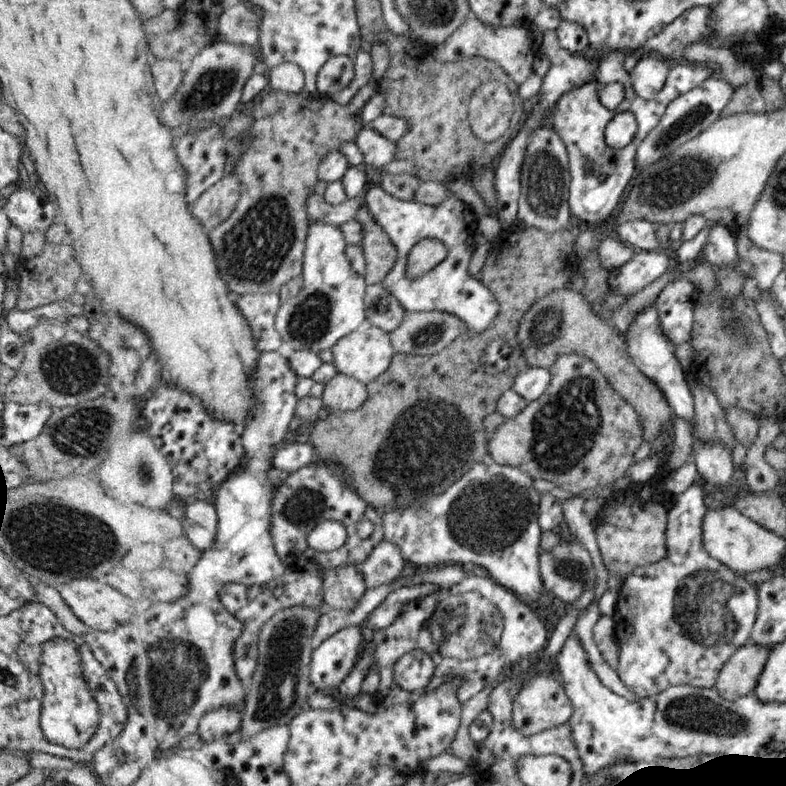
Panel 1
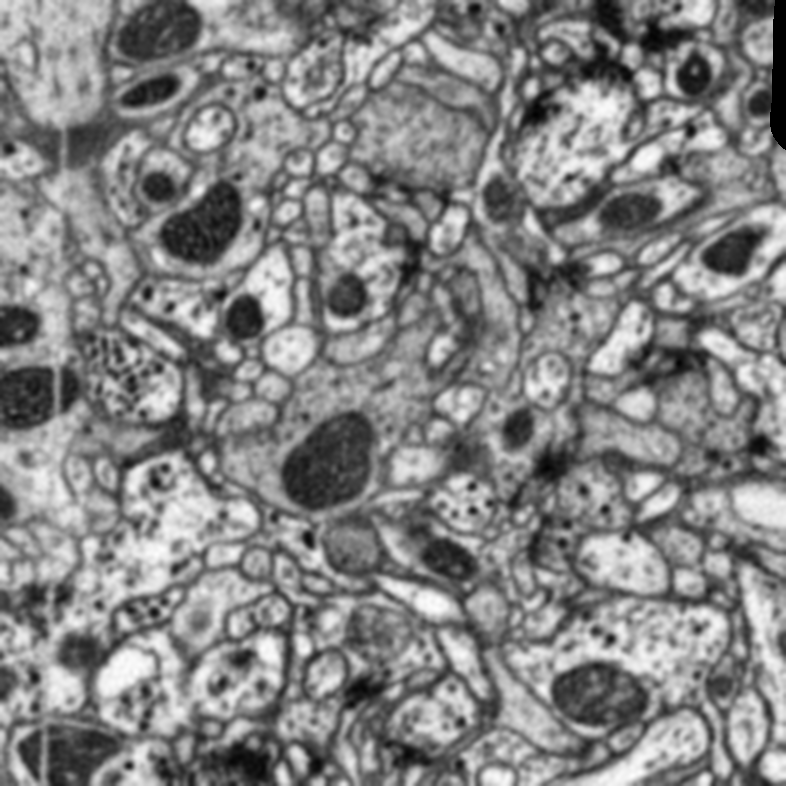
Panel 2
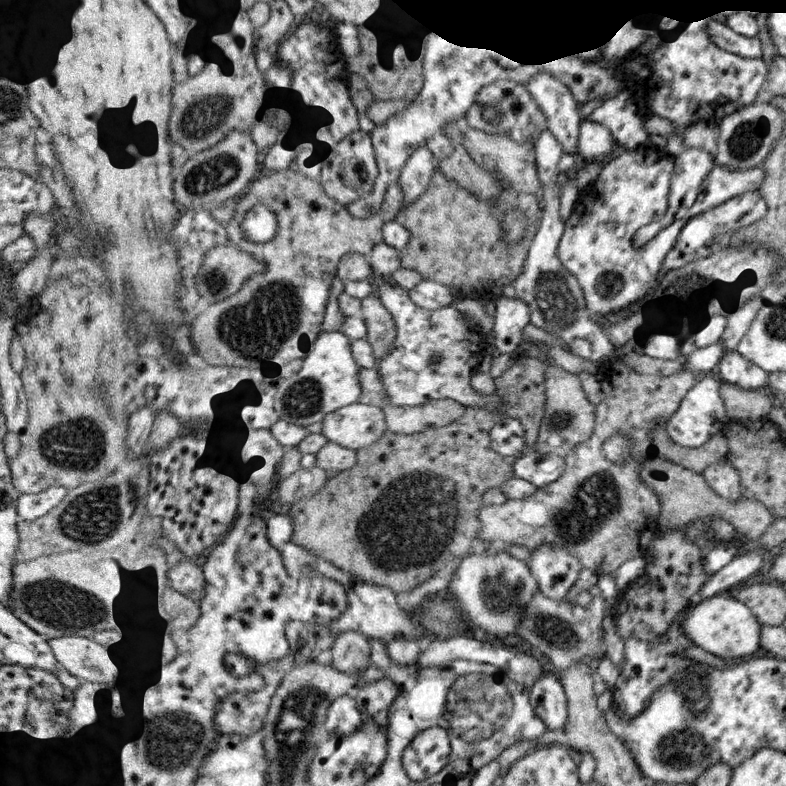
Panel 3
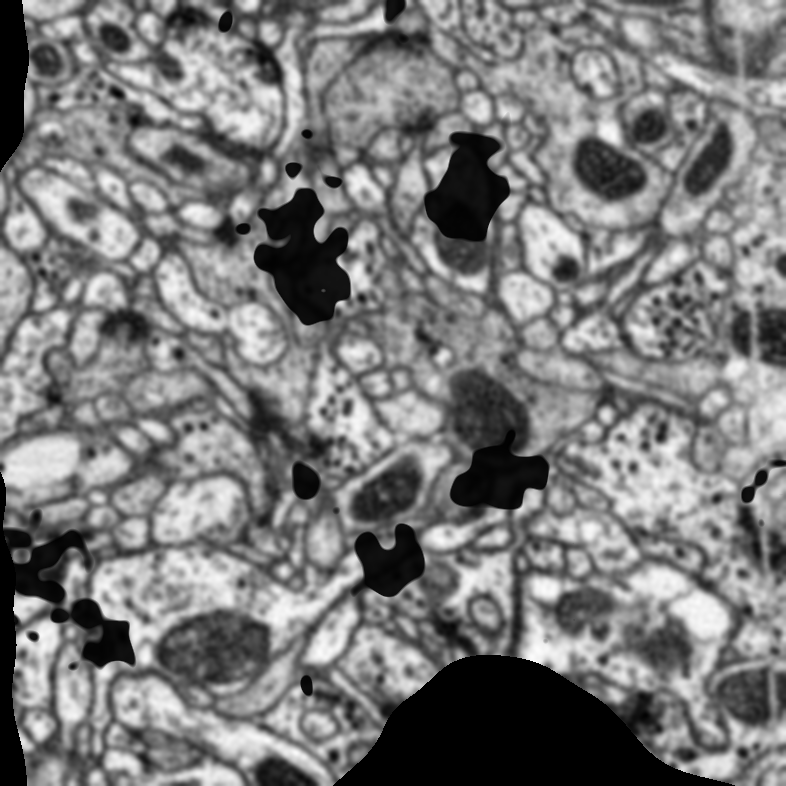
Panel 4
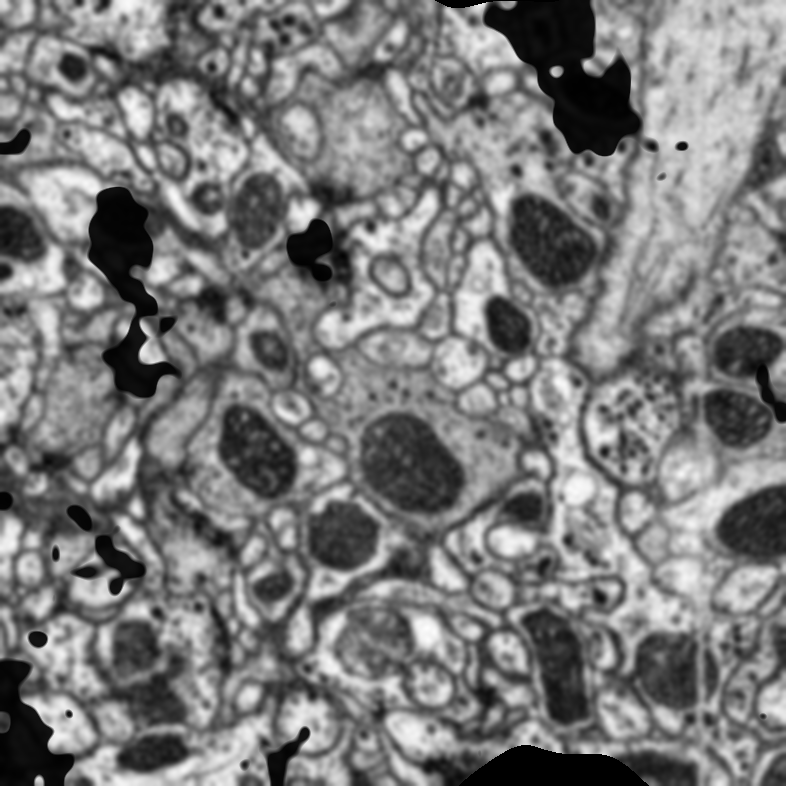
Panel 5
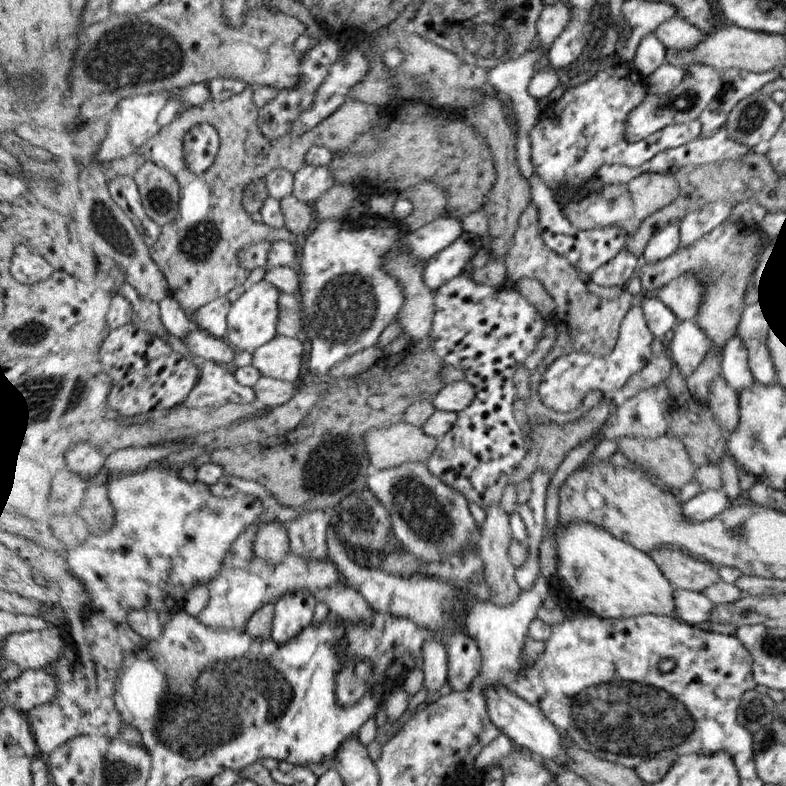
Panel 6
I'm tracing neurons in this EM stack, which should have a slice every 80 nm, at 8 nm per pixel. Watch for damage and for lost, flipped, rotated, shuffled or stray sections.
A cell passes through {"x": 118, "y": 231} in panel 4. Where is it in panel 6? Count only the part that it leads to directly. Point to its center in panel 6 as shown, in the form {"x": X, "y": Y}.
{"x": 685, "y": 298}

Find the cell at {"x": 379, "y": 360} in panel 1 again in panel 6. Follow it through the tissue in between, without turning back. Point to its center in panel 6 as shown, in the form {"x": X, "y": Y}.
{"x": 281, "y": 360}

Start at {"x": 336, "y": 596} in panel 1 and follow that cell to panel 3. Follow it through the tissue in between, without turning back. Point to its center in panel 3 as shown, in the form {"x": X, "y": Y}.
{"x": 352, "y": 653}

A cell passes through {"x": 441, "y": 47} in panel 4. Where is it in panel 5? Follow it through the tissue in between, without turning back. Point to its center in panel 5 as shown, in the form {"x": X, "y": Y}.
{"x": 519, "y": 148}

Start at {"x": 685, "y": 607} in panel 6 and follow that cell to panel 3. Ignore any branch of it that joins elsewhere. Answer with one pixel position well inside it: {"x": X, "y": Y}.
{"x": 778, "y": 640}

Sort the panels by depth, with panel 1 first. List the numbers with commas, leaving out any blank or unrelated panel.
1, 5, 3, 2, 4, 6

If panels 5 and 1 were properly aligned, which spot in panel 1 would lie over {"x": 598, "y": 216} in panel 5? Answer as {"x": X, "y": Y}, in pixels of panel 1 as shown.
{"x": 207, "y": 218}

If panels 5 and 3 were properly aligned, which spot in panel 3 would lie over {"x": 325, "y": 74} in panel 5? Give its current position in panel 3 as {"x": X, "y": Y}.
{"x": 478, "y": 164}

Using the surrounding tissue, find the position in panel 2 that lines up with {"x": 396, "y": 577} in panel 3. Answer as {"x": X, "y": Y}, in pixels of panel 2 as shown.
{"x": 315, "y": 513}

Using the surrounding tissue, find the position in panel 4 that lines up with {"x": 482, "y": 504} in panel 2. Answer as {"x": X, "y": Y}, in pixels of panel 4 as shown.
{"x": 330, "y": 455}

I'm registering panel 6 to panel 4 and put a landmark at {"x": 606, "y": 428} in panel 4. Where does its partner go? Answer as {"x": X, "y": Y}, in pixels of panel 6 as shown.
{"x": 211, "y": 481}

